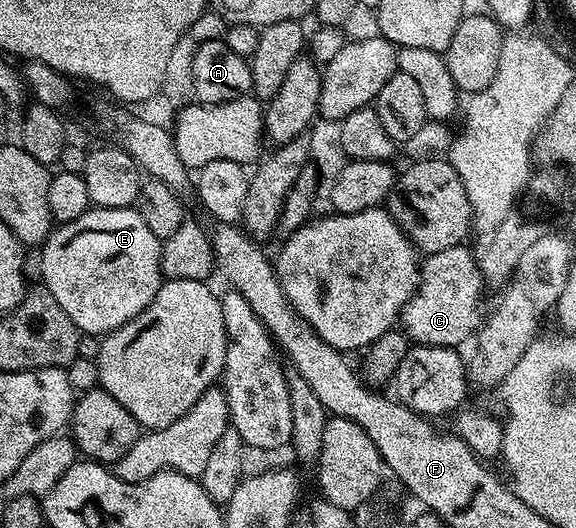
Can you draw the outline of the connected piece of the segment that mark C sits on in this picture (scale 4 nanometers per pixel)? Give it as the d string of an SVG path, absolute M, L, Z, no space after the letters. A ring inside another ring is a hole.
M460 244L453 248L445 248L445 252L428 254L422 259L419 267L419 287L409 301L403 305L401 326L412 343L421 346L449 346L462 347L462 342L467 337L478 331L485 318L485 310L479 307L479 301L483 298L483 286L485 279L479 271L479 259L476 251L470 250L470 245Z

